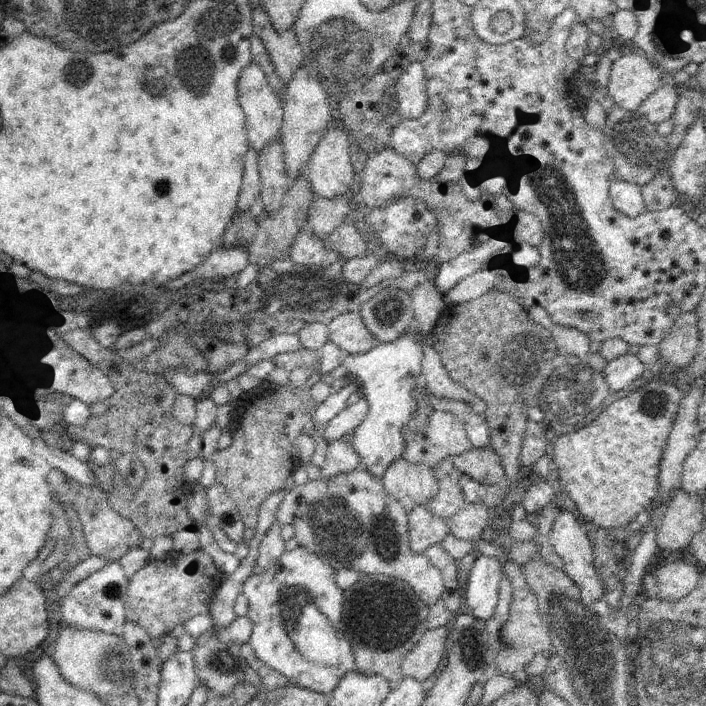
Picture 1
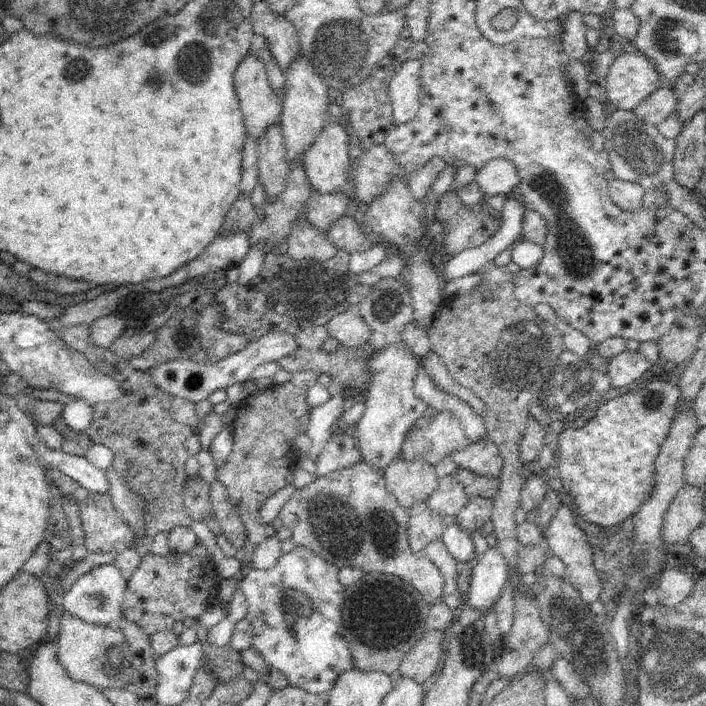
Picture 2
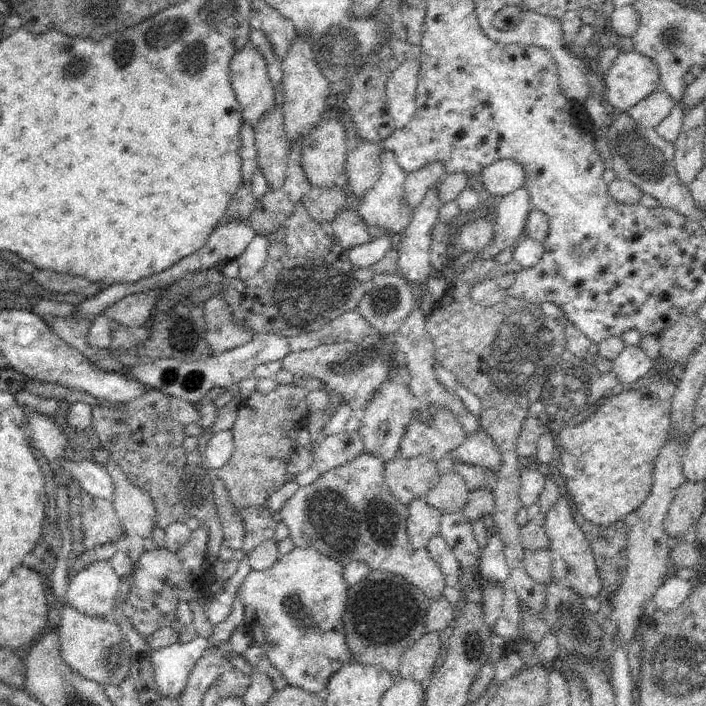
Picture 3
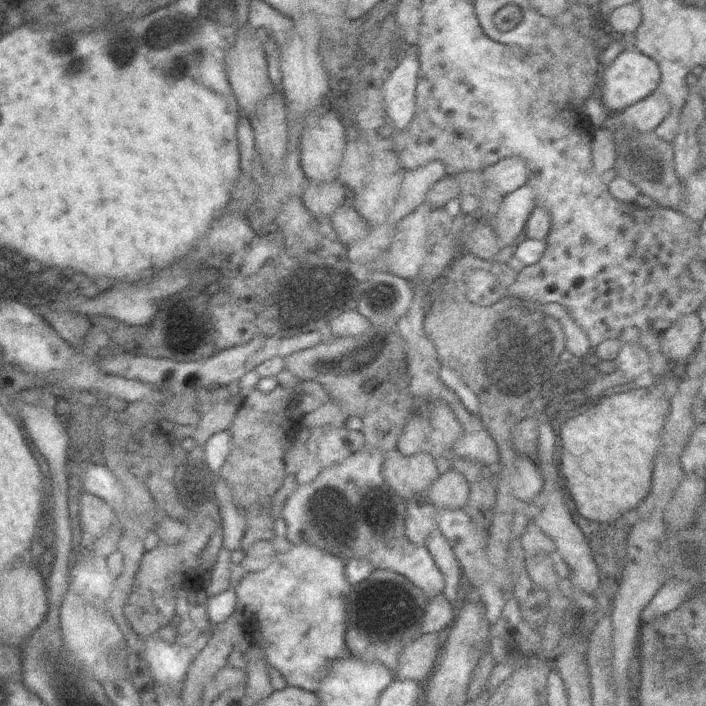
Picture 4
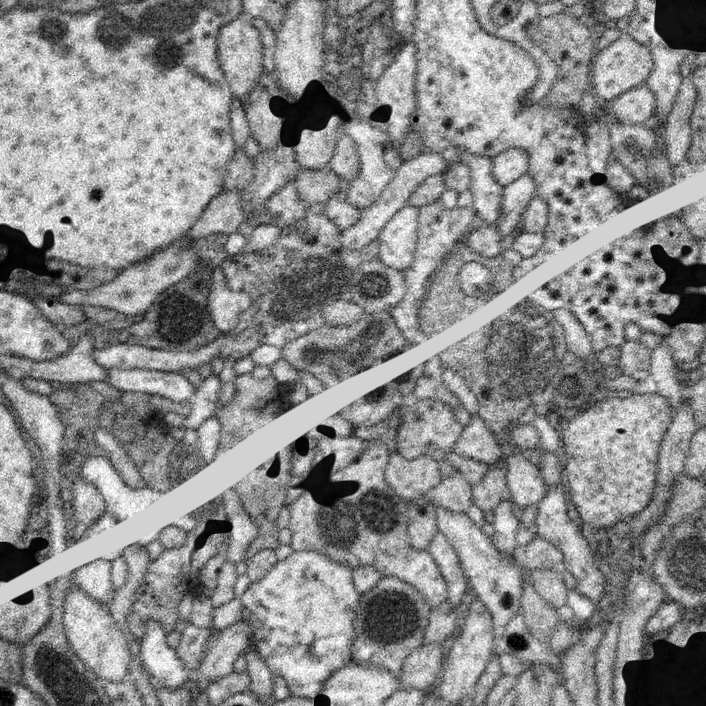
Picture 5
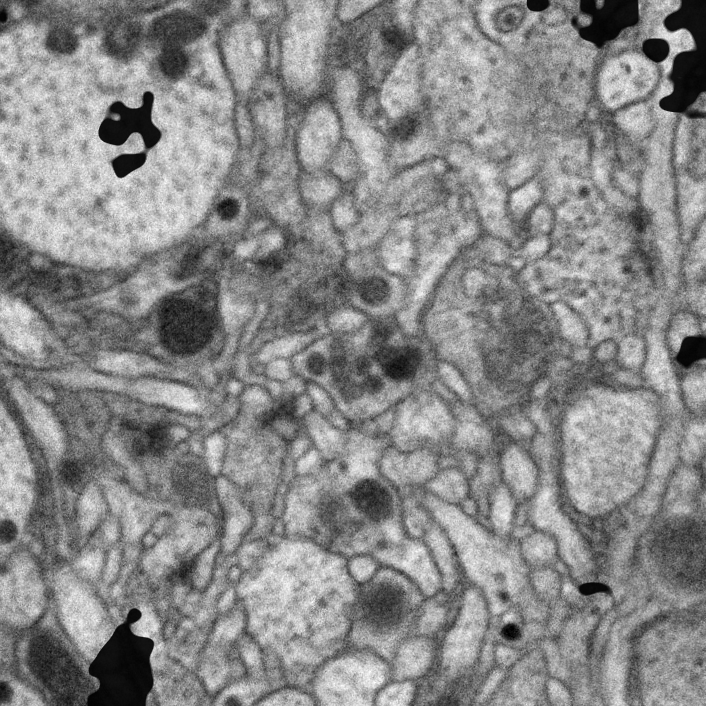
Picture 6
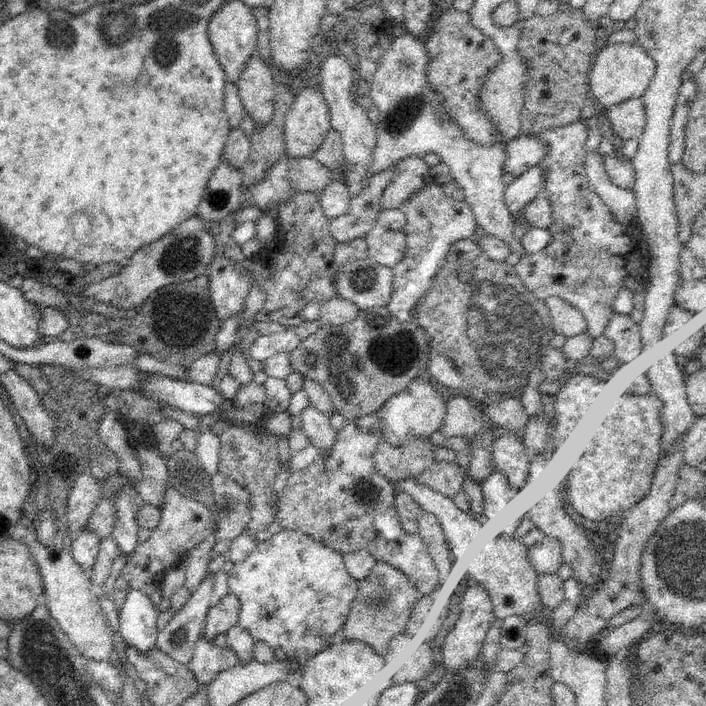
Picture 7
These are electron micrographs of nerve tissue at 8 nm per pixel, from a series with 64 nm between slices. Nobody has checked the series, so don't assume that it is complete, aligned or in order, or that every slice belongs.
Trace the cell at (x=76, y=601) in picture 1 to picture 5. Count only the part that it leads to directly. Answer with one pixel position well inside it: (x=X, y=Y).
(x=94, y=578)

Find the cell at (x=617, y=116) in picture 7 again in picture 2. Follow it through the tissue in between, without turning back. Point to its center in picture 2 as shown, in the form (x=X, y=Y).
(x=660, y=105)

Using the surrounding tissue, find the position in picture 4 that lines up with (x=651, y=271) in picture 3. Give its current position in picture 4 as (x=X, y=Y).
(x=651, y=271)

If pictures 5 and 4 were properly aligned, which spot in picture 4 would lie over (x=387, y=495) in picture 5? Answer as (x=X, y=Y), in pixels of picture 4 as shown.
(x=383, y=488)

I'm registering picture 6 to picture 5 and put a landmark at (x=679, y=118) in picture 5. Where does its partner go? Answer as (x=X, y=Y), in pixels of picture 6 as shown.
(x=685, y=129)

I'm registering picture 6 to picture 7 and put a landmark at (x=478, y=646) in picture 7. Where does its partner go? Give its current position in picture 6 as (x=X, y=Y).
(x=476, y=644)

